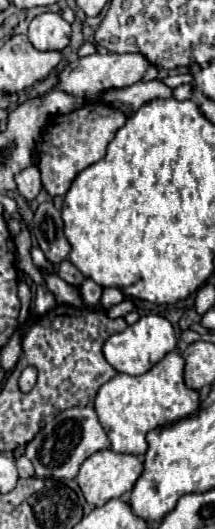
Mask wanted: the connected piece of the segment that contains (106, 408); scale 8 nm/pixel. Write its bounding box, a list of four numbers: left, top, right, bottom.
[93,352,199,456]

